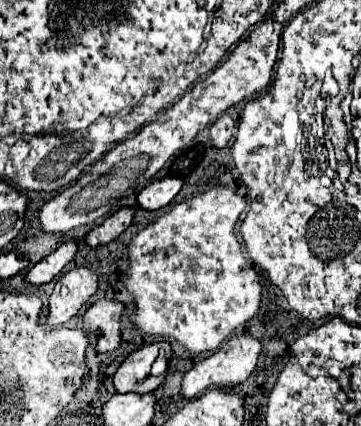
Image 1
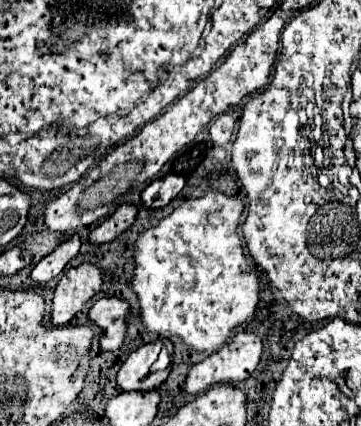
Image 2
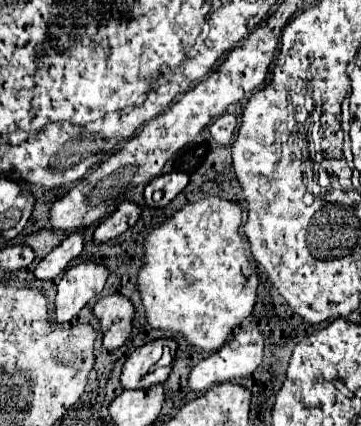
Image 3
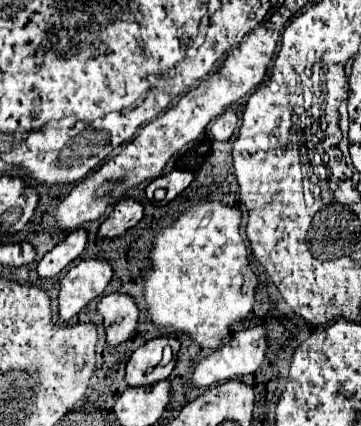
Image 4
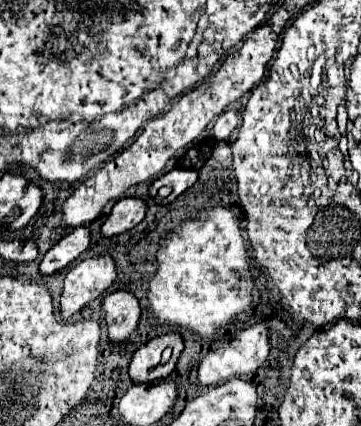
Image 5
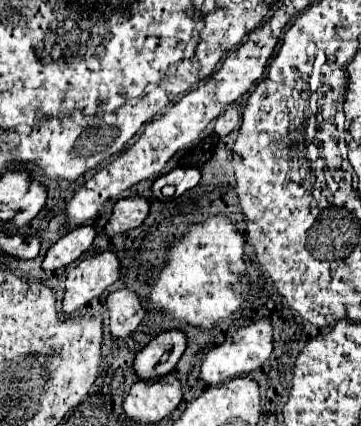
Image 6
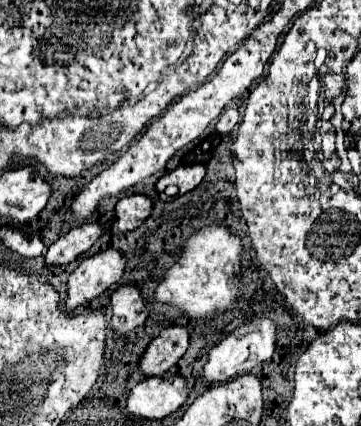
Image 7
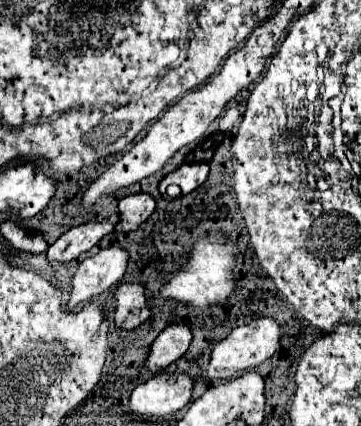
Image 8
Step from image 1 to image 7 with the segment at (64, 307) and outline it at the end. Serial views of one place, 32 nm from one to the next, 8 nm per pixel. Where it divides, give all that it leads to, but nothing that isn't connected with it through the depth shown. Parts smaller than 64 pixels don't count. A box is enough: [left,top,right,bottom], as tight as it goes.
[66,248,126,312]

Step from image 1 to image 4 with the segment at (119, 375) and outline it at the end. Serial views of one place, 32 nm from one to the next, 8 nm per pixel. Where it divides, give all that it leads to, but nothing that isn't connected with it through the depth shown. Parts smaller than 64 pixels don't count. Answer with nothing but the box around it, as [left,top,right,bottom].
[126,336,180,386]

